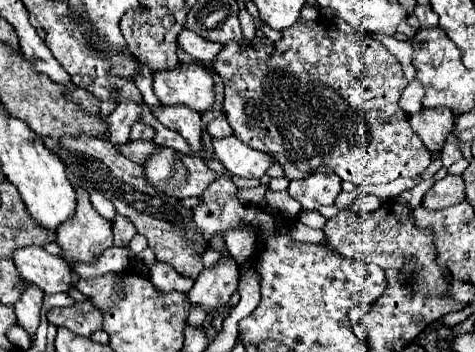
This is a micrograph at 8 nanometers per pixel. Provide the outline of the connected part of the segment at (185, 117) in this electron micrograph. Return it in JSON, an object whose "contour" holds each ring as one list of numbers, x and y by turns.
{"contour":[[160,104,160,106,154,106,150,110,152,110,152,114,158,122,162,122,166,128,182,134,198,156,204,154,204,148,200,144,202,124,200,124,200,114,198,112,190,110,186,104,176,104,176,106]]}

